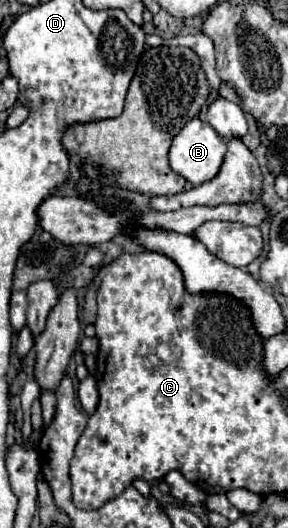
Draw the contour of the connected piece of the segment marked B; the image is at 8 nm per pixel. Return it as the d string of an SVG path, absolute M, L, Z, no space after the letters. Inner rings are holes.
M191 119L179 131L179 135L173 139L171 149L169 149L169 163L171 163L171 169L175 173L179 173L181 177L185 177L189 183L203 185L219 173L223 159L225 159L225 153L227 153L225 139L221 139L209 123L205 123L201 119Z

